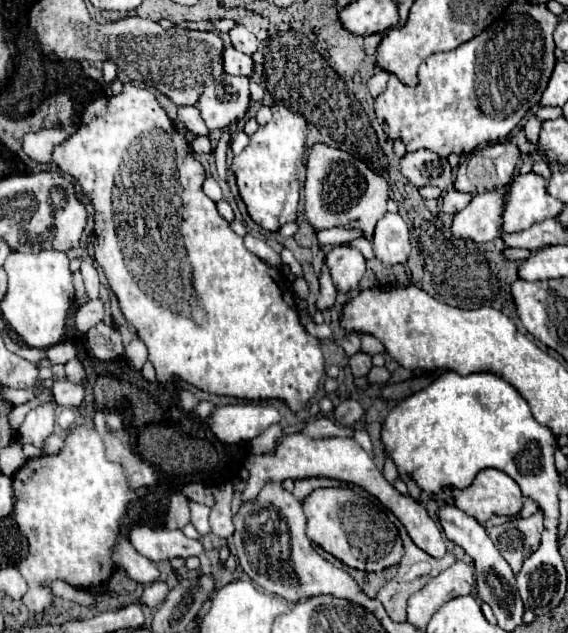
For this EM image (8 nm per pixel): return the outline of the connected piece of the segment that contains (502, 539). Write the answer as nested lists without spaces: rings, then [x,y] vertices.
[[[537,510],[529,518],[517,518],[501,526],[491,526],[487,528],[487,534],[511,566],[513,574],[517,574],[521,570],[523,560],[541,546],[543,512]]]

